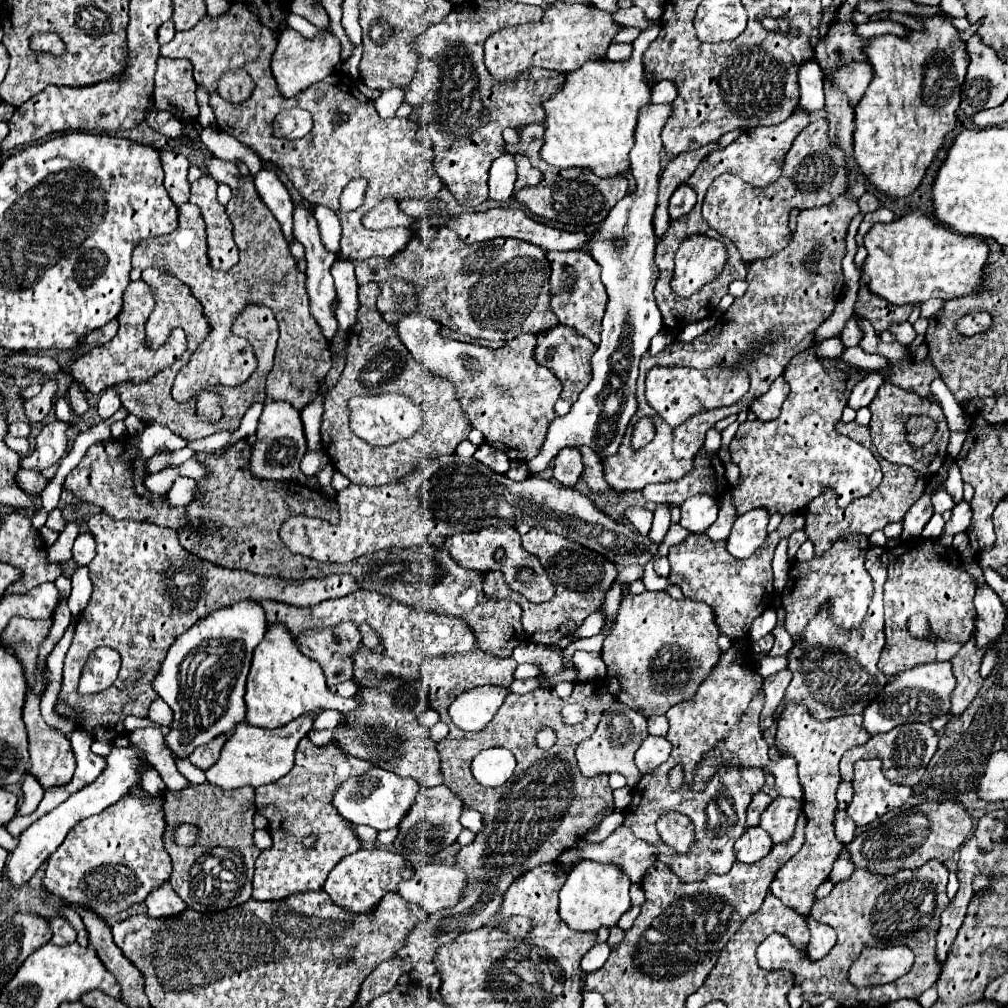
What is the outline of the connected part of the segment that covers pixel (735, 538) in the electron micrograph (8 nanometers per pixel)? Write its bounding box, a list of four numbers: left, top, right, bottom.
[726,509,768,559]

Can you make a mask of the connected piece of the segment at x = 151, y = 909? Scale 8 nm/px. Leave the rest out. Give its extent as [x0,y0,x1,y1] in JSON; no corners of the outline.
[148,883,186,919]

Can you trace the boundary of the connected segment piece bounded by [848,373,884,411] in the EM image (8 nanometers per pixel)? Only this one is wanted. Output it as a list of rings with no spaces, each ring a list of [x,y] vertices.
[[[872,373],[872,375],[866,375],[854,389],[852,389],[852,395],[848,399],[848,407],[852,407],[854,411],[862,409],[862,407],[868,407],[878,391],[878,387],[884,383],[884,377],[880,377],[880,373]]]

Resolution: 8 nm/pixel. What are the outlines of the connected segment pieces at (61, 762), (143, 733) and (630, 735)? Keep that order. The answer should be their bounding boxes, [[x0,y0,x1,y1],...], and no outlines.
[[24,689,76,791],[130,727,190,791],[576,701,648,787]]

